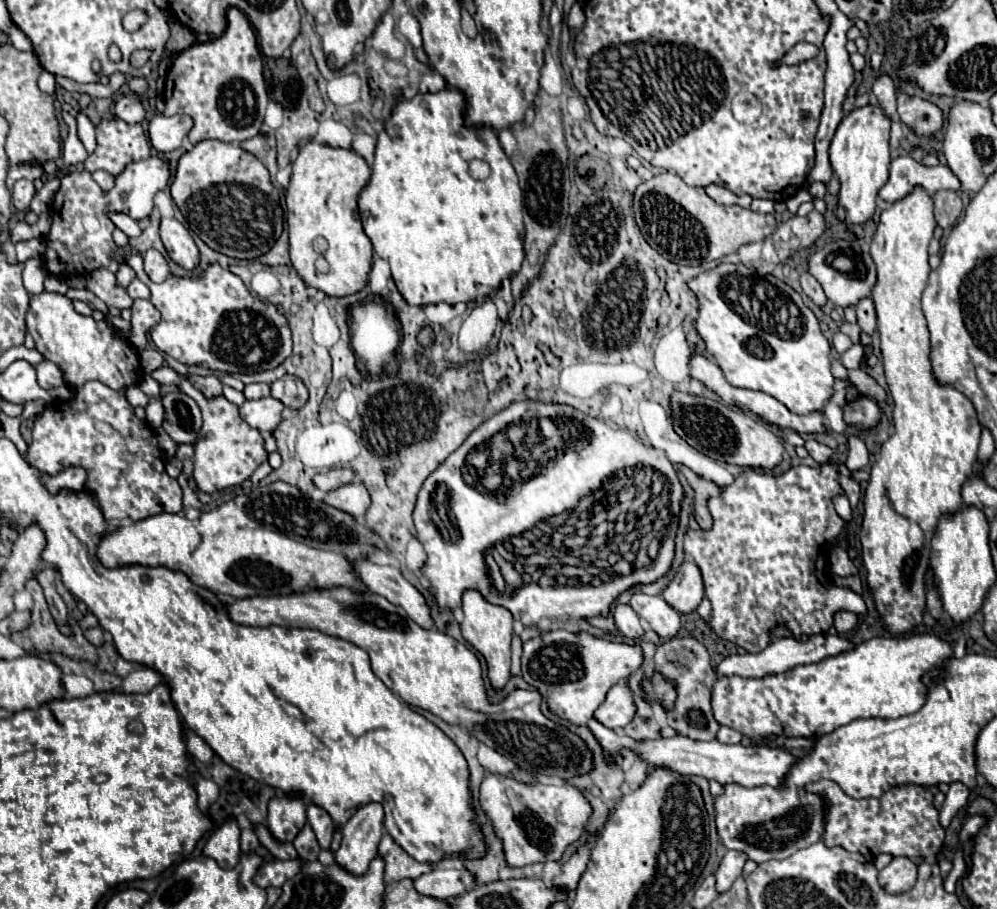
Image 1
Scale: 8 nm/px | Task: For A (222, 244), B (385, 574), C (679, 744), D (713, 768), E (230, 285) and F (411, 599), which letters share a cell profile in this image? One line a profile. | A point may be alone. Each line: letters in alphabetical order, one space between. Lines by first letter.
A
B F
C D
E

